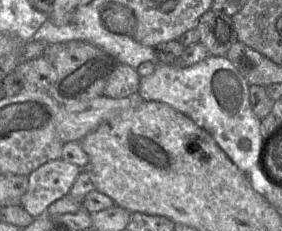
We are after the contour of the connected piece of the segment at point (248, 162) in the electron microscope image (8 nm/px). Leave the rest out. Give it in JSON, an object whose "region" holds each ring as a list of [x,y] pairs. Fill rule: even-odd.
{"region":[[[210,54],[204,60],[186,68],[174,64],[157,64],[151,75],[140,77],[138,94],[145,101],[165,103],[192,119],[195,124],[211,134],[231,161],[247,174],[250,169],[261,163],[263,151],[260,119],[255,116],[250,106],[249,87],[246,79],[227,56]]]}

